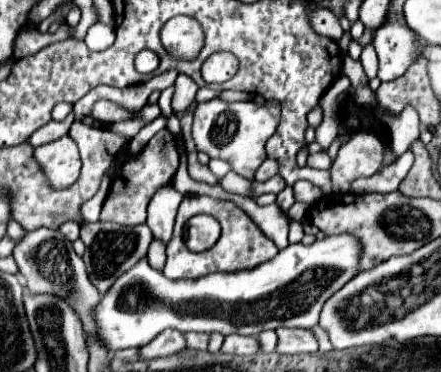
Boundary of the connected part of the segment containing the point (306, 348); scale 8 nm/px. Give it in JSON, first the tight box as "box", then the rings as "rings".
{"box":[277,327,317,353],"rings":[[[279,327],[277,329],[277,353],[315,353],[317,351],[317,341],[309,329],[287,329]]]}

